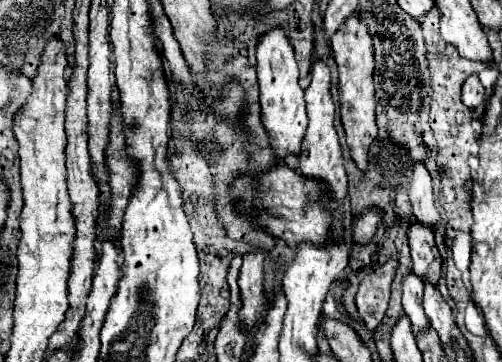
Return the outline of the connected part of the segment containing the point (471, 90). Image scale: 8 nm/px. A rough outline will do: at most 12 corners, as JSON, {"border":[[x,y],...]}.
{"border":[[476,74],[462,84],[462,102],[468,108],[484,104],[486,90]]}

